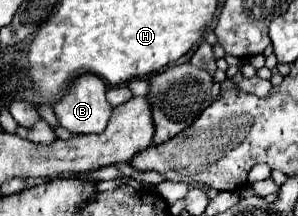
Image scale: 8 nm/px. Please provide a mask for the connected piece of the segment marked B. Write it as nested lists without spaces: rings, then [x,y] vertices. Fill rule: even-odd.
[[[93,73],[77,77],[65,95],[53,103],[53,111],[59,125],[75,135],[101,133],[111,117],[111,105],[105,99],[105,83],[93,77]]]

